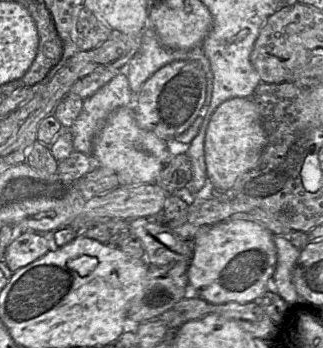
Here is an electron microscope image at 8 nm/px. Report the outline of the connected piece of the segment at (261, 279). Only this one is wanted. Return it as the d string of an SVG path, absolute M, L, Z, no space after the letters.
M233 220L212 227L192 242L188 269L191 291L211 304L254 302L265 291L277 262L274 236L258 223Z

